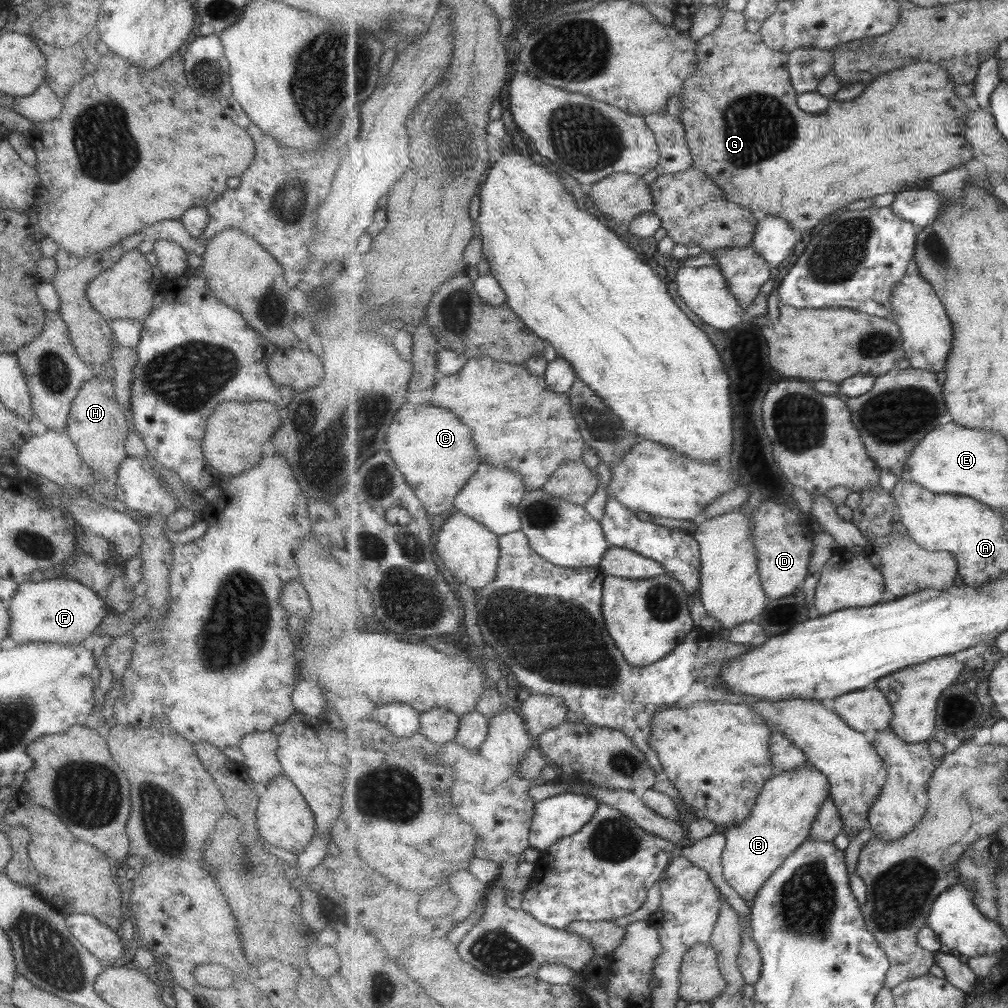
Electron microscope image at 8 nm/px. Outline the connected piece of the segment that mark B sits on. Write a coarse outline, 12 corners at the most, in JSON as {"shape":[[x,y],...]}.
{"shape":[[811,764],[726,828],[725,881],[754,900],[831,797]]}

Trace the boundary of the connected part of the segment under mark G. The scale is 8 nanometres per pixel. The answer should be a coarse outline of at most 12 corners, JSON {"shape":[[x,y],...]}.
{"shape":[[727,9],[683,85],[731,202],[806,234],[974,159],[933,62],[805,112]]}

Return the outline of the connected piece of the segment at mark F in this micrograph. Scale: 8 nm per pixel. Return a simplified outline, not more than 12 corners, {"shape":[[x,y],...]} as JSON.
{"shape":[[18,584],[7,643],[88,642],[110,613],[83,584]]}

